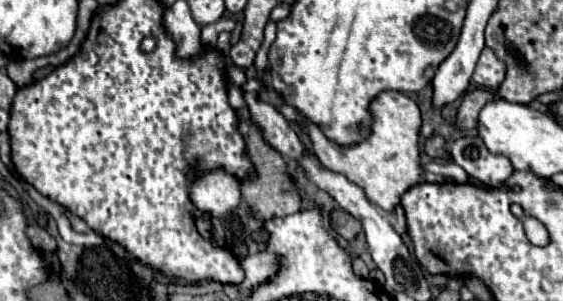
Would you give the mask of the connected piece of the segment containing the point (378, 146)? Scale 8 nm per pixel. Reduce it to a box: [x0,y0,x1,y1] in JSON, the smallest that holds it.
[260,92,424,214]

